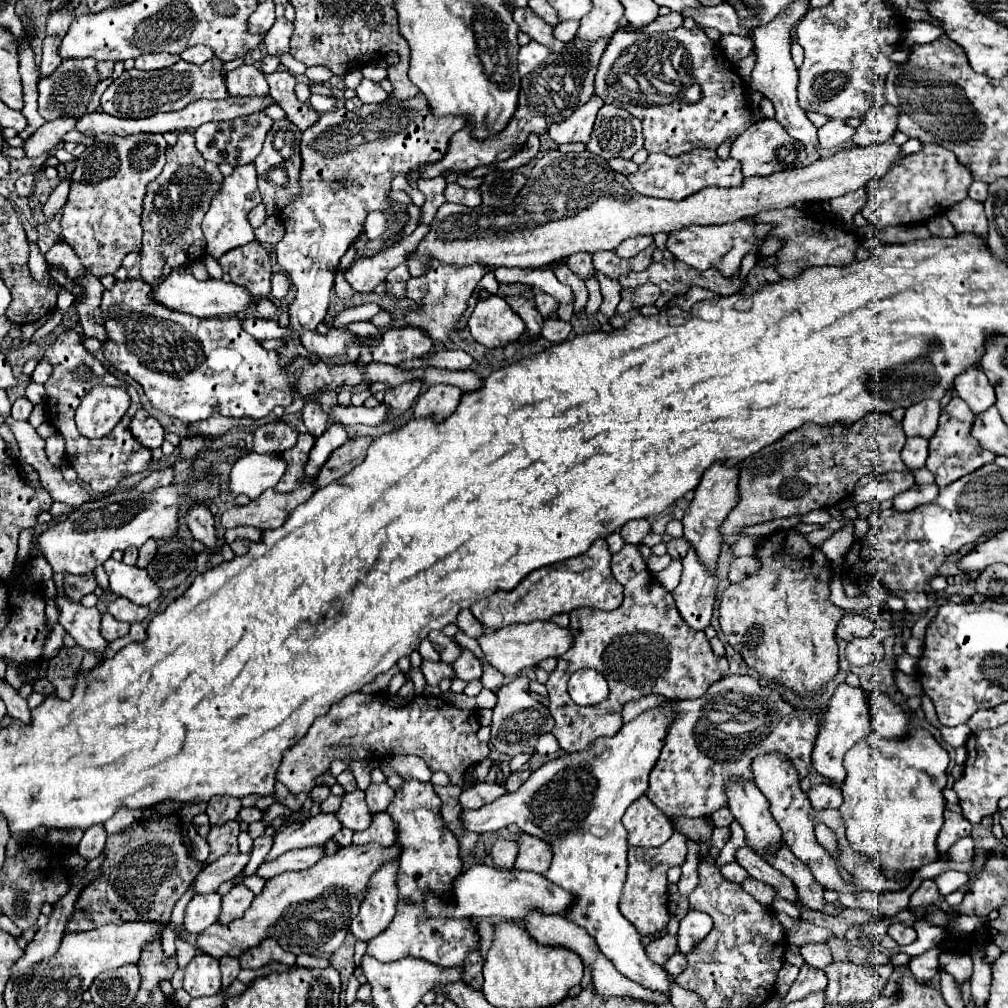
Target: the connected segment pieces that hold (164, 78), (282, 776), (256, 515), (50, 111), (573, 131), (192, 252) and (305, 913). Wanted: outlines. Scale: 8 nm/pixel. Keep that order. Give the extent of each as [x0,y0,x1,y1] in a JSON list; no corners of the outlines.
[[101,57,229,119],[275,691,489,795],[221,485,313,529],[39,59,101,121],[549,95,603,143],[141,133,223,287],[173,845,401,957]]

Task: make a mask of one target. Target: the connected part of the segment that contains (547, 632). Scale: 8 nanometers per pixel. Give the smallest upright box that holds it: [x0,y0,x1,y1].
[477,621,571,677]

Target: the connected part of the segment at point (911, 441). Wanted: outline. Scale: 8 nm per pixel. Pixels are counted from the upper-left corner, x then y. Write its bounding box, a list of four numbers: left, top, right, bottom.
[901,437,929,469]

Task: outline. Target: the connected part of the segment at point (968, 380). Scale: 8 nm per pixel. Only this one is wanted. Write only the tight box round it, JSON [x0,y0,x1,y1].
[953,365,995,413]

